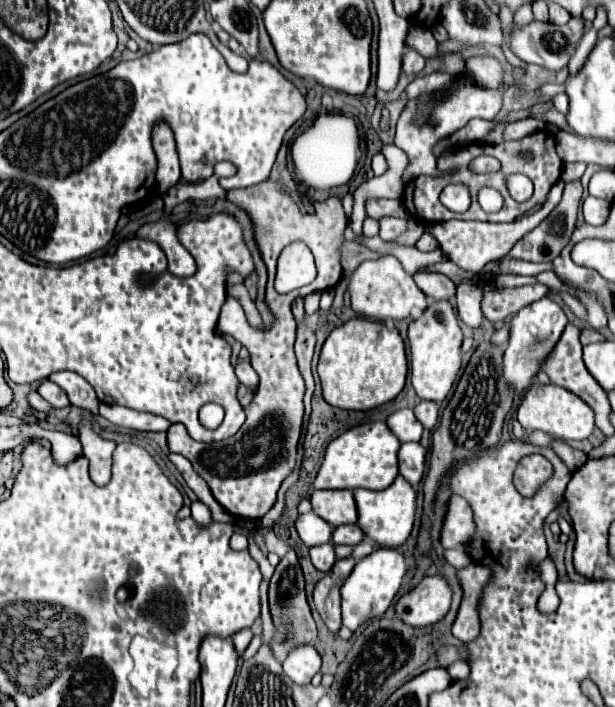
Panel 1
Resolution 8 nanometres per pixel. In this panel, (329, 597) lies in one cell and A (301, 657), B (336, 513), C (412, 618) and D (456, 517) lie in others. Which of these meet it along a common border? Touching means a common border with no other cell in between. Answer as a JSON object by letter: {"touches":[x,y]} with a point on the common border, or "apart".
{"A":"apart","B":"apart","C":"apart","D":"apart"}

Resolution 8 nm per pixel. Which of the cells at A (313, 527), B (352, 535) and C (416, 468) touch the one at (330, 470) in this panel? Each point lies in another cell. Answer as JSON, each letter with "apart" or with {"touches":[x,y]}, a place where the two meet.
{"A":"apart","B":"apart","C":{"touches":[397,459]}}

